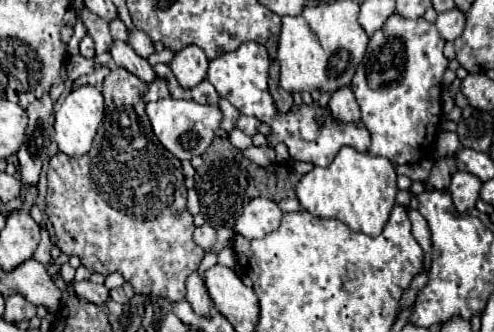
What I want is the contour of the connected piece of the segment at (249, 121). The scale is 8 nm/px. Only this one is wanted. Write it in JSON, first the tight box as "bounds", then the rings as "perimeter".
{"bounds":[236,116,260,138],"perimeter":[[[240,116],[238,122],[236,122],[236,128],[240,128],[250,138],[258,132],[258,126],[260,126],[260,120],[258,118],[252,118],[252,116]]]}

